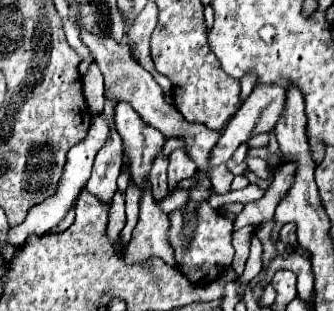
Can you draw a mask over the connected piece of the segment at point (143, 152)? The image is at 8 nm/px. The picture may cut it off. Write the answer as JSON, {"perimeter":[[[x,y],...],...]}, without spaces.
{"perimeter":[[[116,106],[116,128],[124,140],[124,150],[130,158],[132,180],[134,184],[138,184],[138,188],[144,190],[142,198],[148,198],[148,194],[152,194],[148,174],[164,144],[164,136],[156,128],[146,126],[132,110],[132,106]]]}

